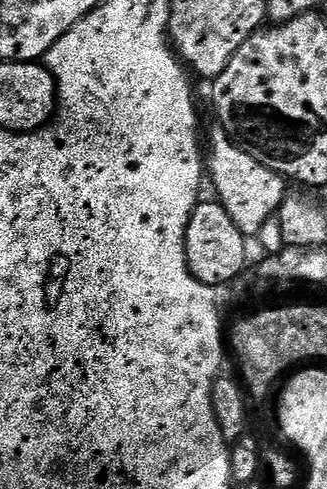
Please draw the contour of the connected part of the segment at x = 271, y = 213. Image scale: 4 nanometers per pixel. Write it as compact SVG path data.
M214 128L210 134L208 178L214 181L217 201L221 202L228 216L232 216L232 224L236 224L236 228L247 236L258 235L264 222L277 215L288 193L287 179L260 164L260 160L248 156L248 152L244 152L242 146L237 146L221 128Z

